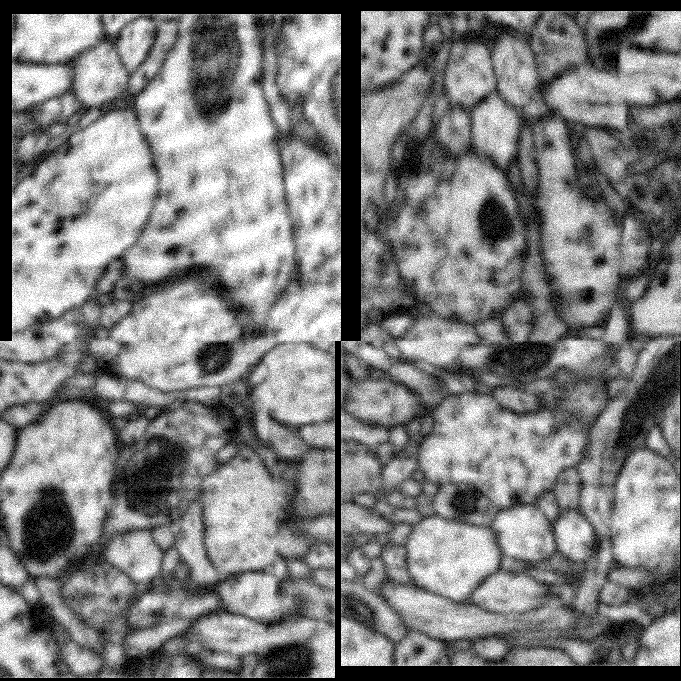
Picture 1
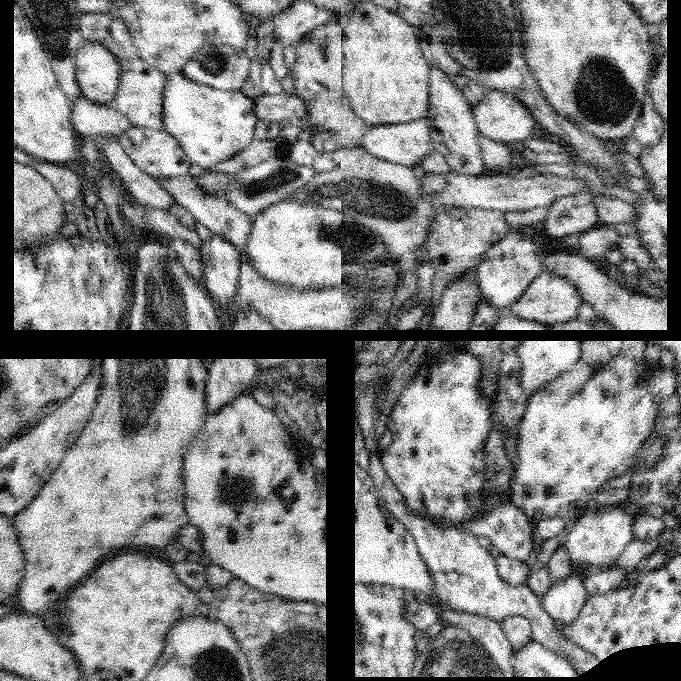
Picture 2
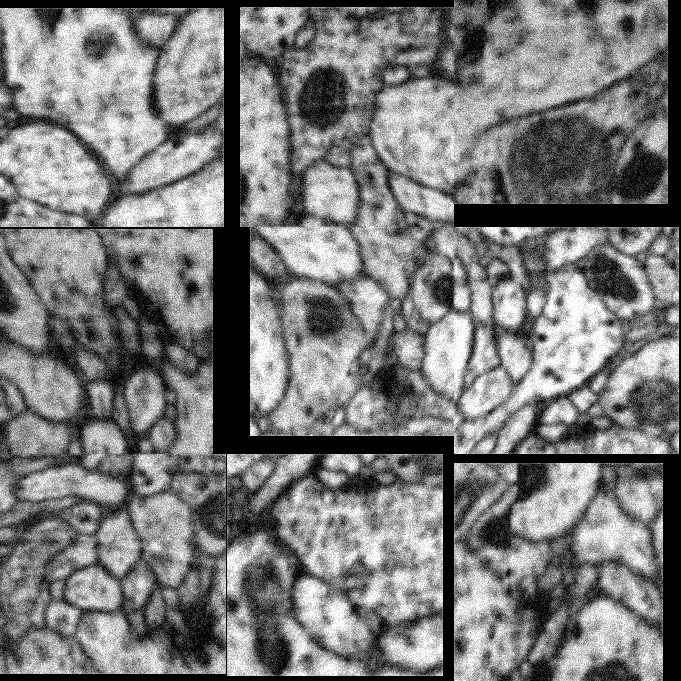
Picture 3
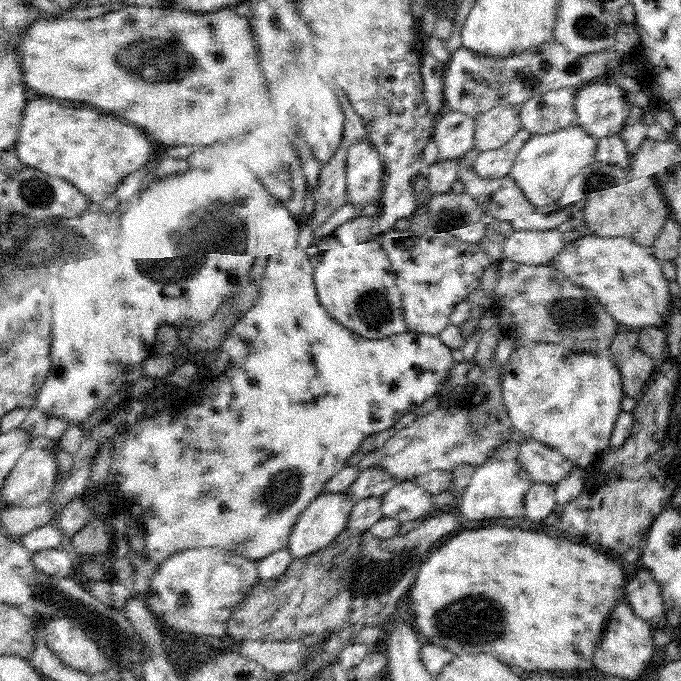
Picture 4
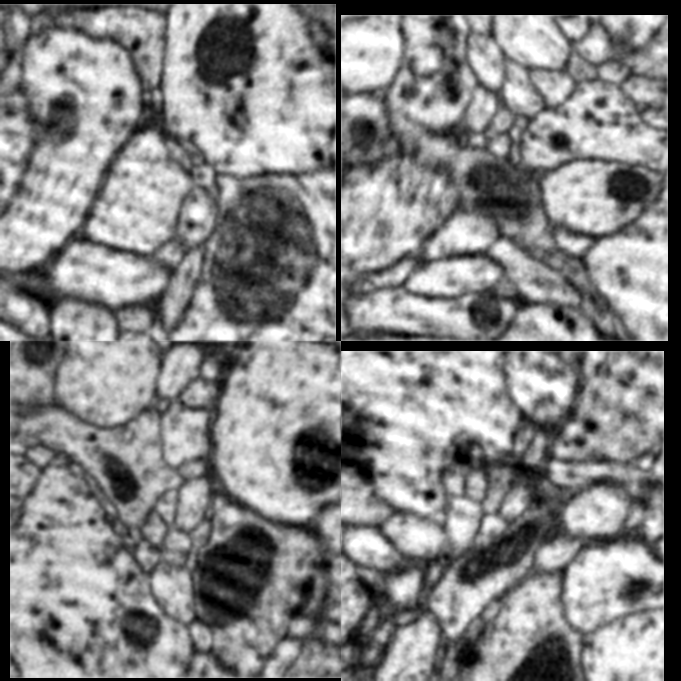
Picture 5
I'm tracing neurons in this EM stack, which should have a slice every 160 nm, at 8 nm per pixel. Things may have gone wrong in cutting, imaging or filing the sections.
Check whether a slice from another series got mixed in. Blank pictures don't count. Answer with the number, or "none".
none

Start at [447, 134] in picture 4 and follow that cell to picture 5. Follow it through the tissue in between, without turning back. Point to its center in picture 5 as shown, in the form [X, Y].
[483, 106]

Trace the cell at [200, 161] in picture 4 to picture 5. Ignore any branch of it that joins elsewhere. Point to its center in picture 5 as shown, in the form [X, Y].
[143, 33]

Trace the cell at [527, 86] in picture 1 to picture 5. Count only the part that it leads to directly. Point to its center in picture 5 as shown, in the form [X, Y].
[193, 496]

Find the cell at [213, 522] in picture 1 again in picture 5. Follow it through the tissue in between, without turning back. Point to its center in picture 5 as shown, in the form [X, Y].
[109, 374]

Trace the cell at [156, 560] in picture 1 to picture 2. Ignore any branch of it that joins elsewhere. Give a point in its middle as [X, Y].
[502, 119]

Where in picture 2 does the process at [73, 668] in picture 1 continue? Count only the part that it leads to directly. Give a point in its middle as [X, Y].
[574, 213]

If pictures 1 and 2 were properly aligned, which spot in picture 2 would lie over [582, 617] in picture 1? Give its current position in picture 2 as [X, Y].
[107, 179]

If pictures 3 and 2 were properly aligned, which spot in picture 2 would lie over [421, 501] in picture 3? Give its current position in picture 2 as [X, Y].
[28, 247]

